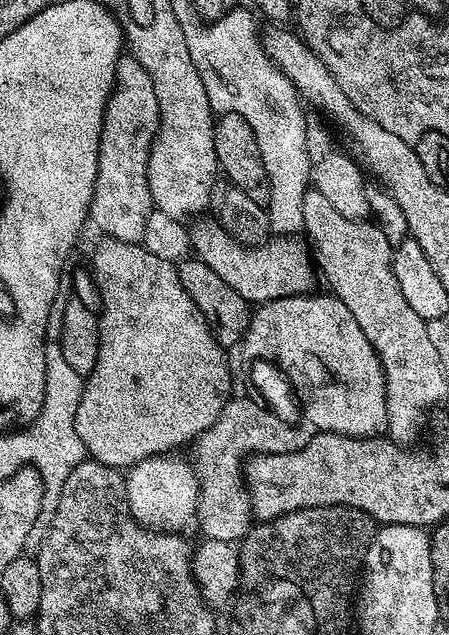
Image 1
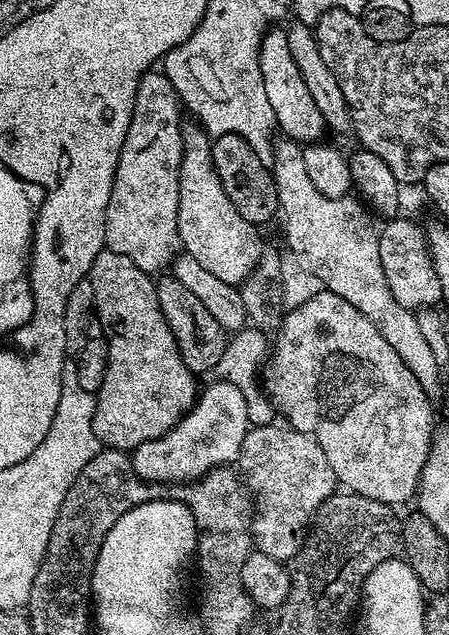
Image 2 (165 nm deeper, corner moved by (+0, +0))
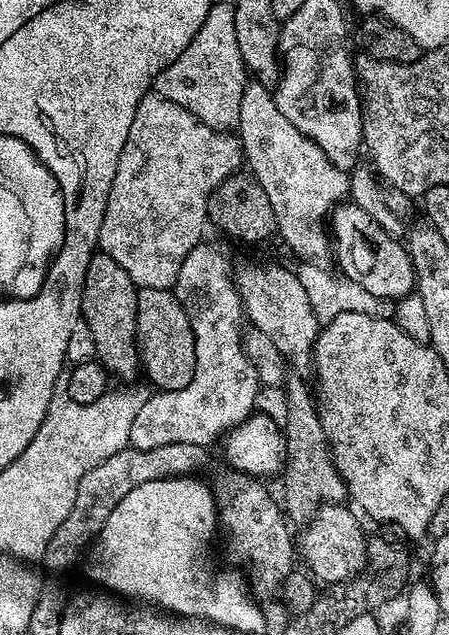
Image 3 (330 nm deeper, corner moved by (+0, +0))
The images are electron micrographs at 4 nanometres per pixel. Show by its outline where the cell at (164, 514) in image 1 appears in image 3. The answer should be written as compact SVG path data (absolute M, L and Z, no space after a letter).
M202 242L190 254L186 254L186 262L182 262L182 270L178 270L178 278L174 291L178 302L186 310L190 318L190 330L194 330L194 358L196 369L190 386L182 386L182 390L169 392L157 391L149 395L146 406L134 414L134 422L130 426L131 447L138 450L154 450L154 446L170 446L170 442L190 442L212 446L229 430L241 421L253 415L256 399L262 393L262 385L250 358L246 358L242 343L242 327L246 317L240 295L236 289L233 269L228 269L228 260L209 242Z

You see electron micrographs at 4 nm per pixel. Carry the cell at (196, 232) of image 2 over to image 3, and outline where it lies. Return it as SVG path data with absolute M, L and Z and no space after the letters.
M248 264L245 268L235 269L234 279L247 323L255 331L266 334L266 338L278 346L295 375L311 377L314 372L312 351L322 325L310 306L310 297L307 296L306 286L302 286L299 275L280 264L268 264L265 268L260 264Z

